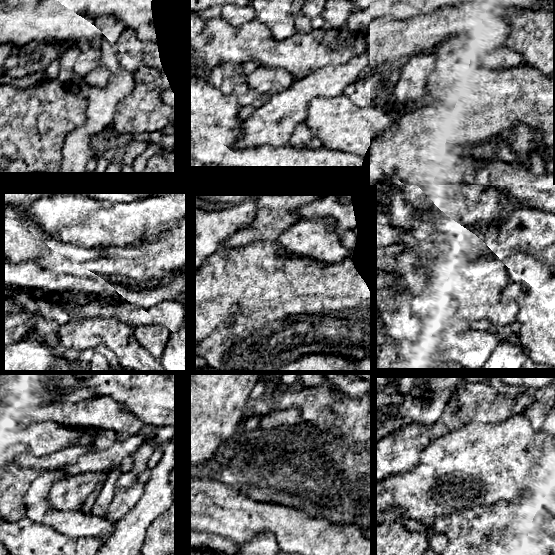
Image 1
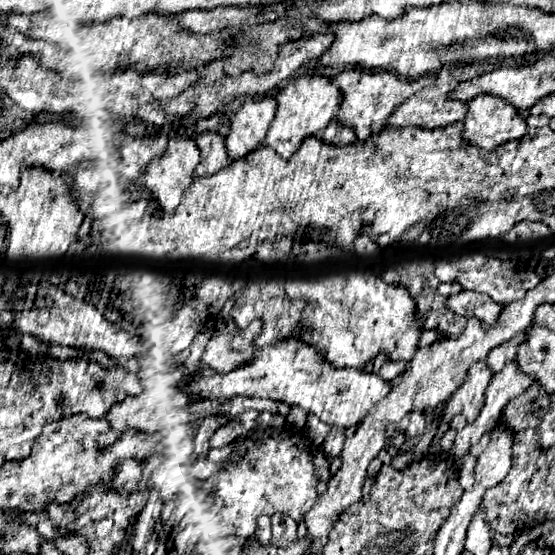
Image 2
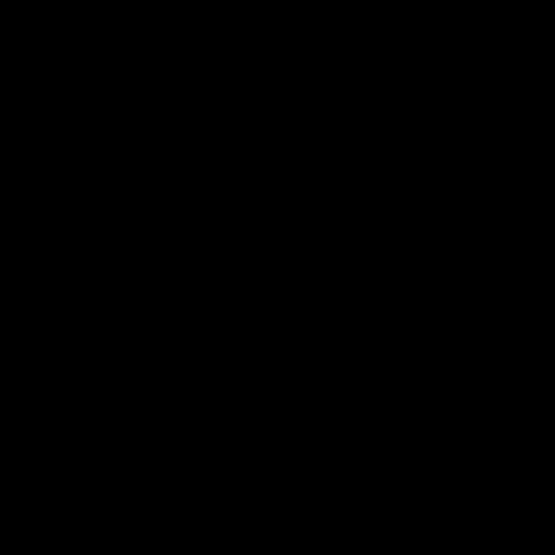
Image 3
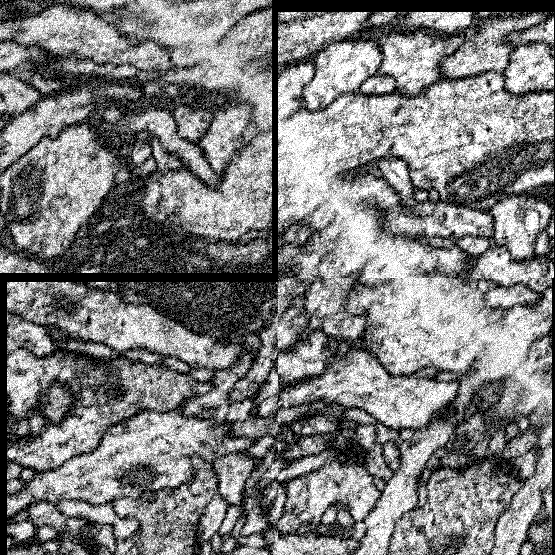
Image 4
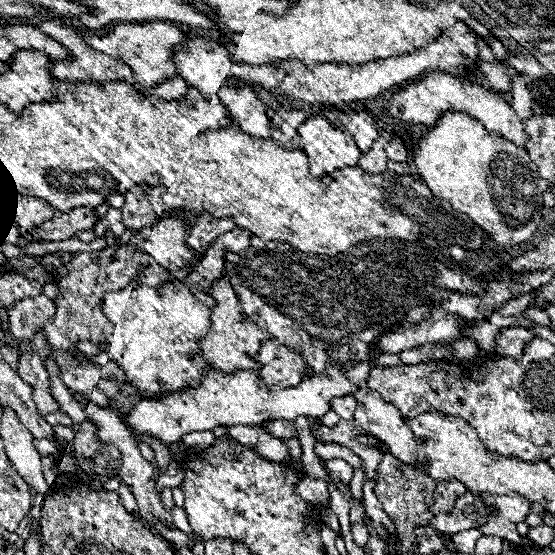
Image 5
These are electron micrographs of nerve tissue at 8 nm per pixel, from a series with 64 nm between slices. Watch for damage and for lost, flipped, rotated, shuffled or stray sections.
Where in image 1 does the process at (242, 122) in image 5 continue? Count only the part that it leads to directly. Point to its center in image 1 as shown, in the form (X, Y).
(412, 86)

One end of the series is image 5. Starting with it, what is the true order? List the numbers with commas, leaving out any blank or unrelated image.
5, 2, 4, 1

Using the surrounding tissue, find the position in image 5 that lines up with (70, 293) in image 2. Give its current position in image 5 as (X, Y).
(432, 299)

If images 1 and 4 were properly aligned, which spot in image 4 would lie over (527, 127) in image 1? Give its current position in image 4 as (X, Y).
(402, 150)

